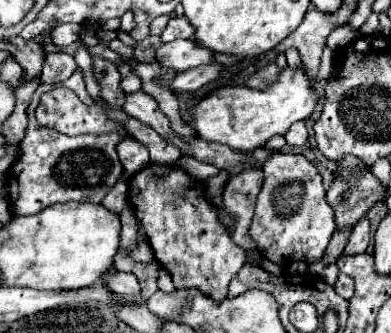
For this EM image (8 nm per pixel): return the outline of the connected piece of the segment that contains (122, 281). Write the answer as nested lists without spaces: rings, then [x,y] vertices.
[[[114,271],[114,275],[106,279],[106,287],[120,295],[134,295],[140,291],[138,279],[132,273],[122,273],[122,271]]]

